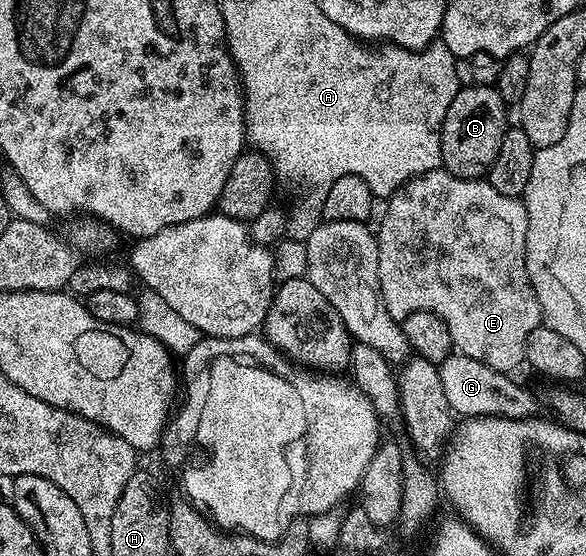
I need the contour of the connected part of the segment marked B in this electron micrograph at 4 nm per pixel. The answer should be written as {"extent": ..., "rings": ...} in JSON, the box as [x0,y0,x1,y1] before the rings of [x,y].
{"extent":[441,86,507,179],"rings":[[[496,86],[457,90],[441,126],[441,167],[455,177],[485,179],[499,153],[499,145],[503,145],[507,130],[505,111],[507,104],[499,97]]]}

